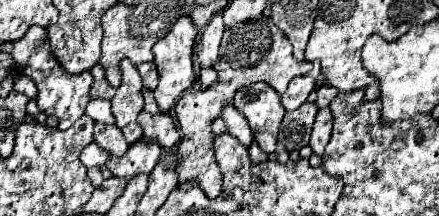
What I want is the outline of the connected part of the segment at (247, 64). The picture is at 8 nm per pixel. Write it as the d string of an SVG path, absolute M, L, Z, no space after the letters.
M268 16L250 20L246 24L238 24L232 30L226 30L220 44L220 52L222 52L222 60L214 64L214 70L218 70L218 80L208 90L188 90L184 98L176 102L176 108L174 108L176 118L182 126L182 140L178 142L176 168L174 168L178 174L178 186L196 184L198 188L204 190L208 198L216 198L222 192L222 176L218 172L218 164L210 148L210 140L214 138L214 134L210 132L210 122L216 116L220 116L220 108L232 102L232 96L240 86L266 82L278 94L284 94L292 78L304 76L306 72L312 70L310 62L294 60L290 42L274 26L274 22Z

